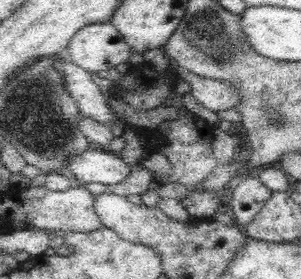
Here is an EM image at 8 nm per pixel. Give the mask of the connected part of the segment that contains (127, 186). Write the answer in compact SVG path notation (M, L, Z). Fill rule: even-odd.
M139 161L139 165L132 168L130 176L119 184L103 185L99 183L89 183L85 185L93 195L111 192L120 196L127 194L140 194L147 191L148 185L153 181L153 175Z

